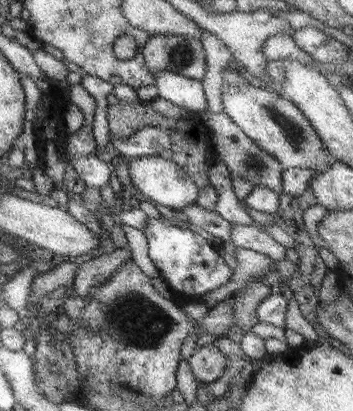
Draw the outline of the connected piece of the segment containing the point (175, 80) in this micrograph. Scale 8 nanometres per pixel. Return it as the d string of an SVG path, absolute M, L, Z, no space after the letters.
M163 71L156 76L155 82L159 97L168 99L187 111L203 113L206 110L206 93L200 81Z

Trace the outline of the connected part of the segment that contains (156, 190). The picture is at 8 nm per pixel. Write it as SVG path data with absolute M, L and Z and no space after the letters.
M158 155L138 156L130 159L129 176L132 184L151 200L155 200L164 211L175 211L176 208L184 208L188 204L196 203L196 198L200 194L194 179L178 163L164 159Z

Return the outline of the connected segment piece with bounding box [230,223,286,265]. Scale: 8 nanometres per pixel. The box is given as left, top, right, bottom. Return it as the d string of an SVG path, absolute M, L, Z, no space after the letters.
M234 224L230 240L240 248L255 250L282 265L286 265L286 247L274 240L257 224L250 226Z

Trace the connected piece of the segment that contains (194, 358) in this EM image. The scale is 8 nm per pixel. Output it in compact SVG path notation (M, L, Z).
M206 343L196 348L187 363L199 382L211 383L222 376L226 368L226 356L214 343Z

